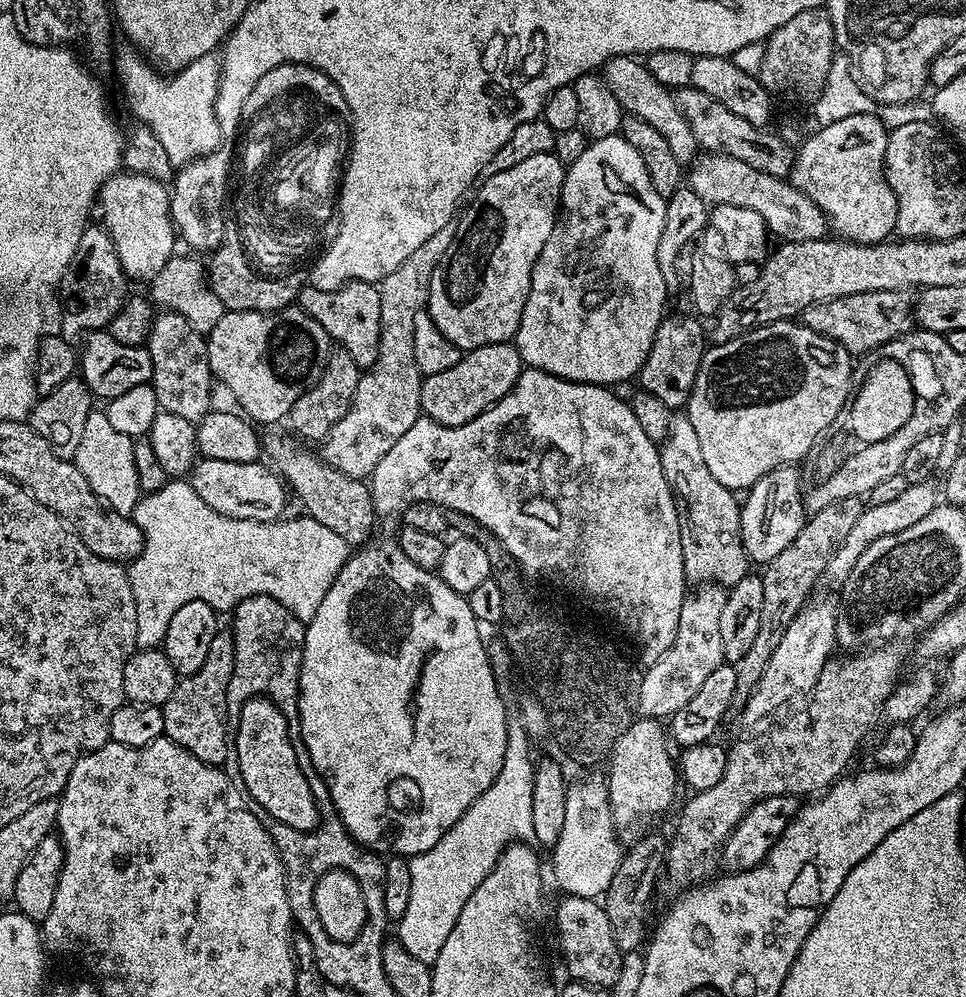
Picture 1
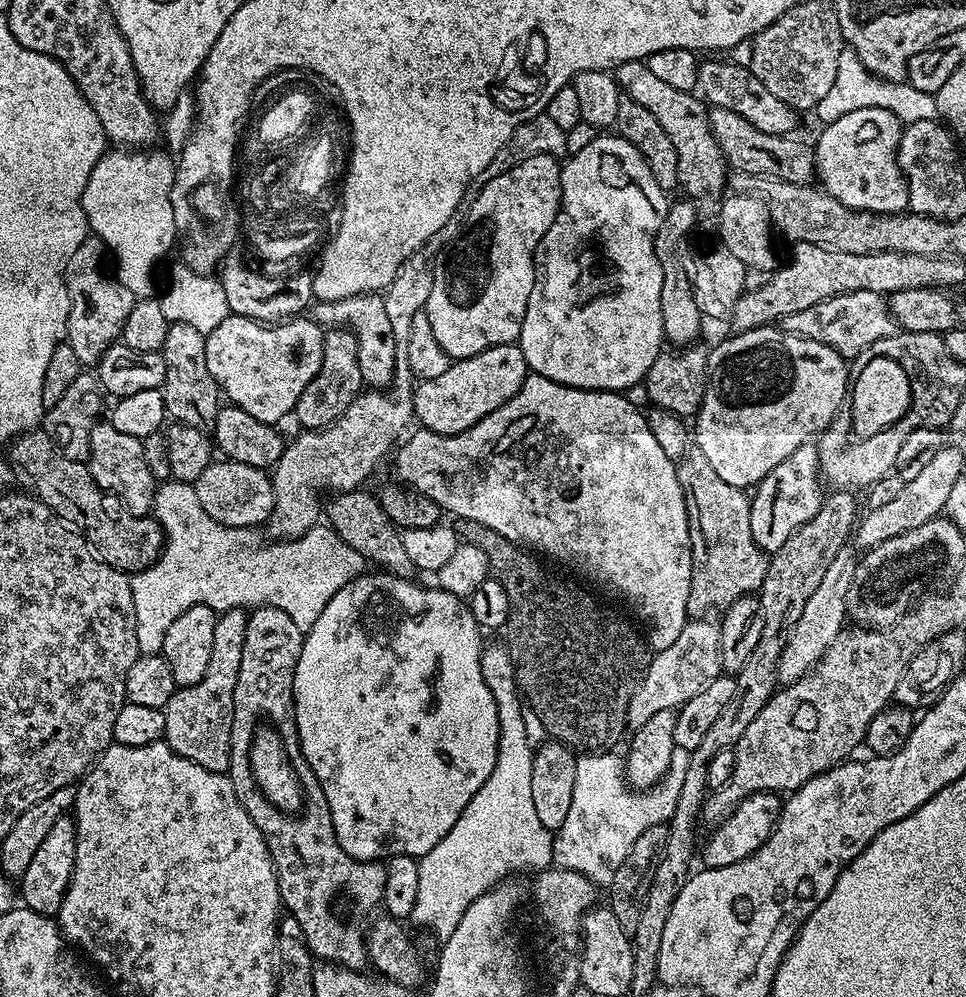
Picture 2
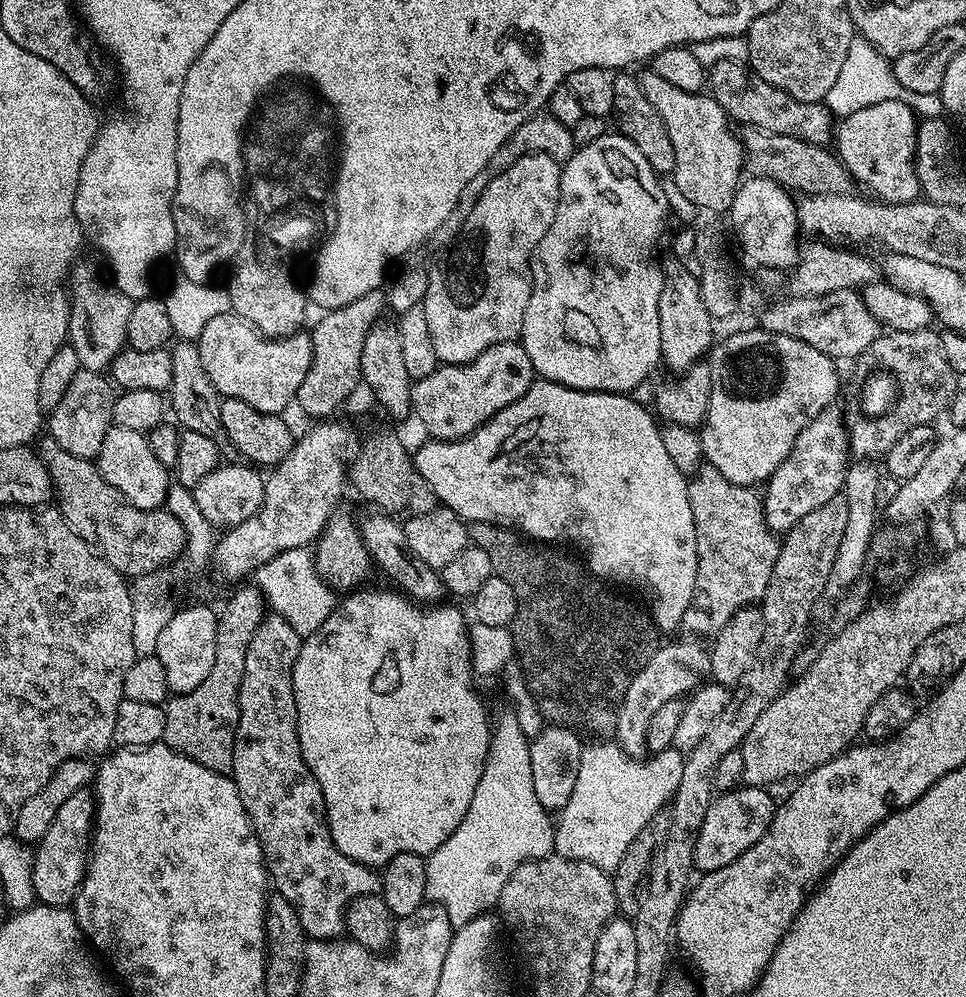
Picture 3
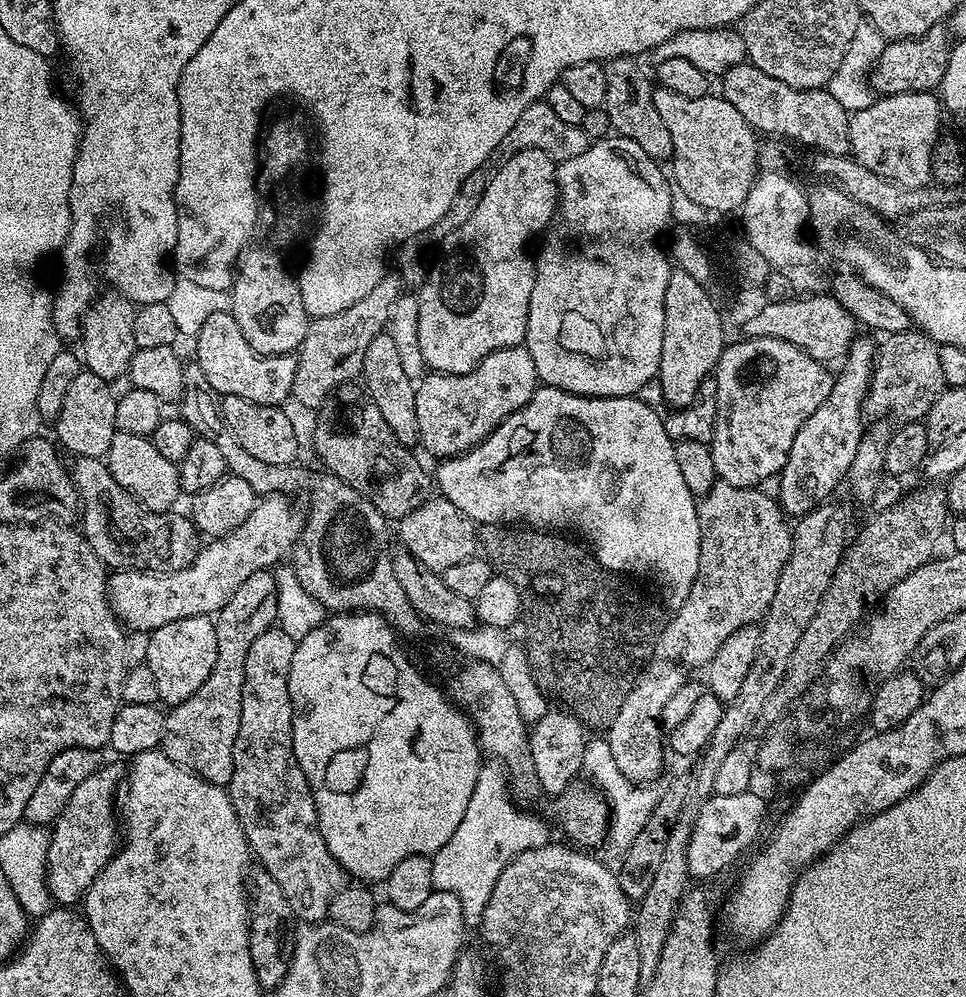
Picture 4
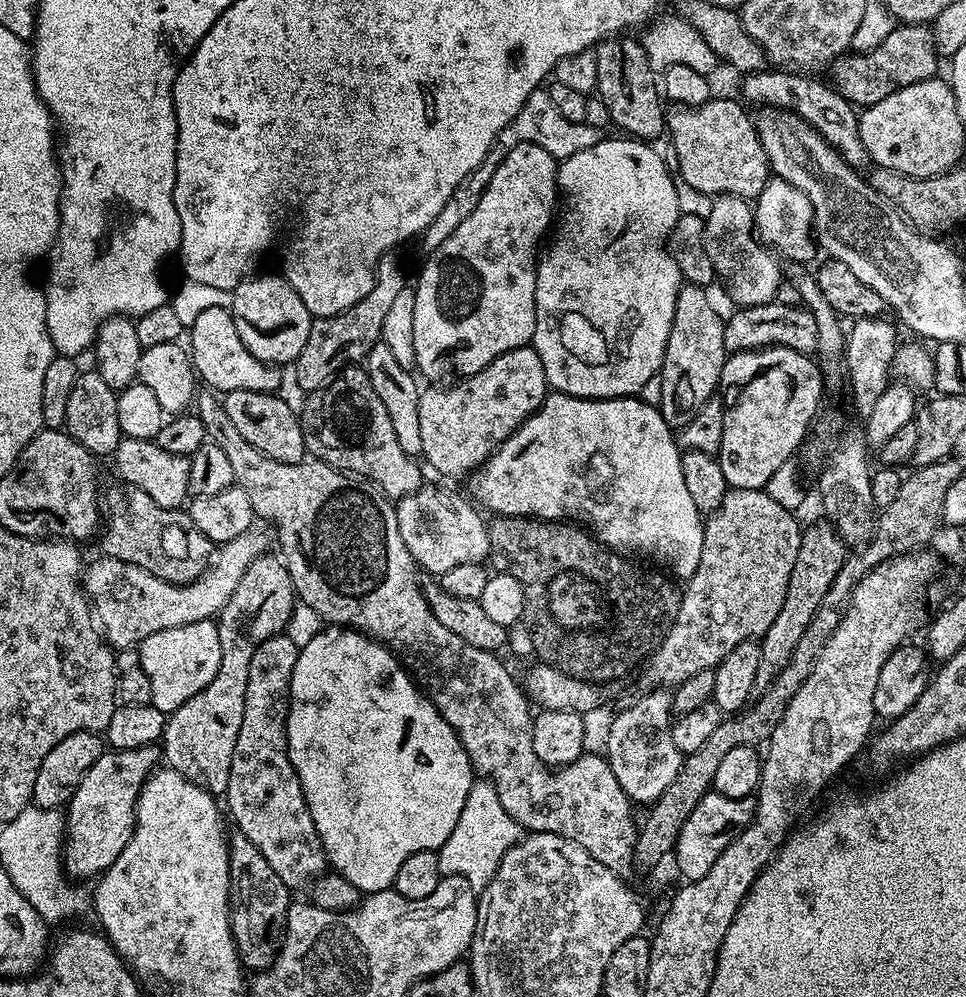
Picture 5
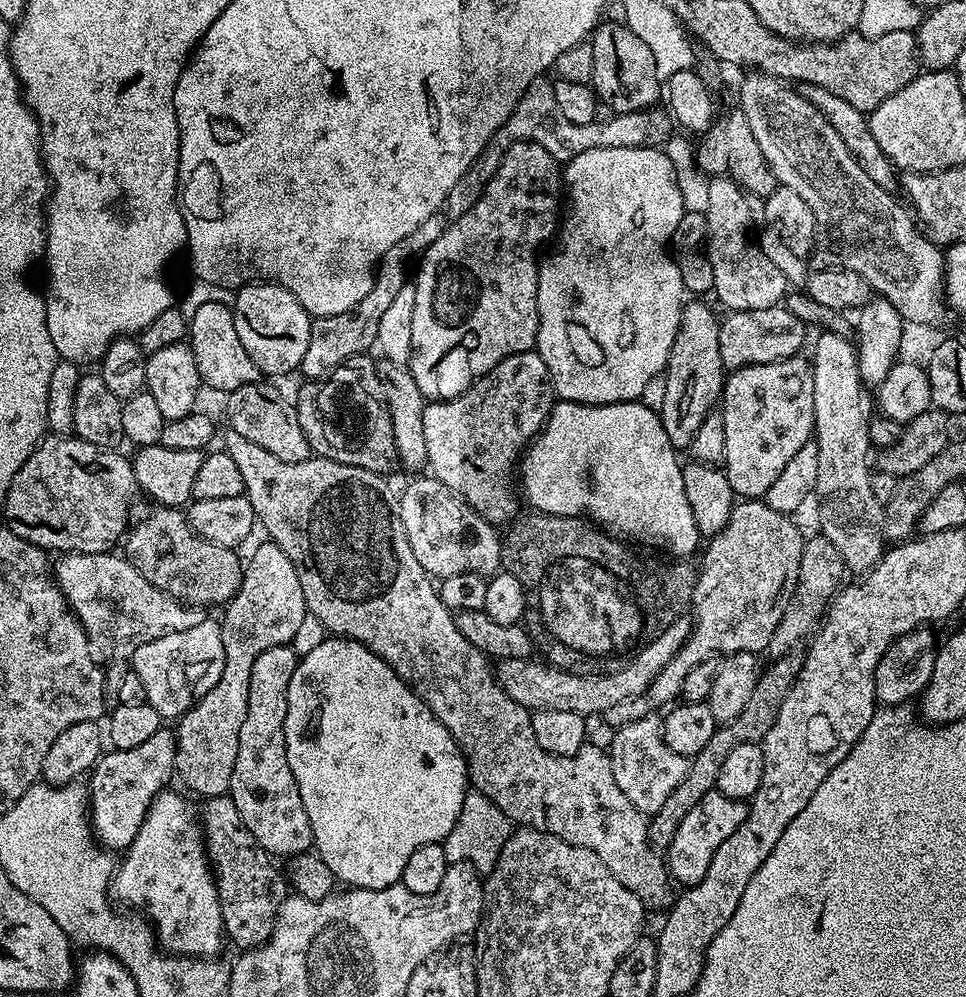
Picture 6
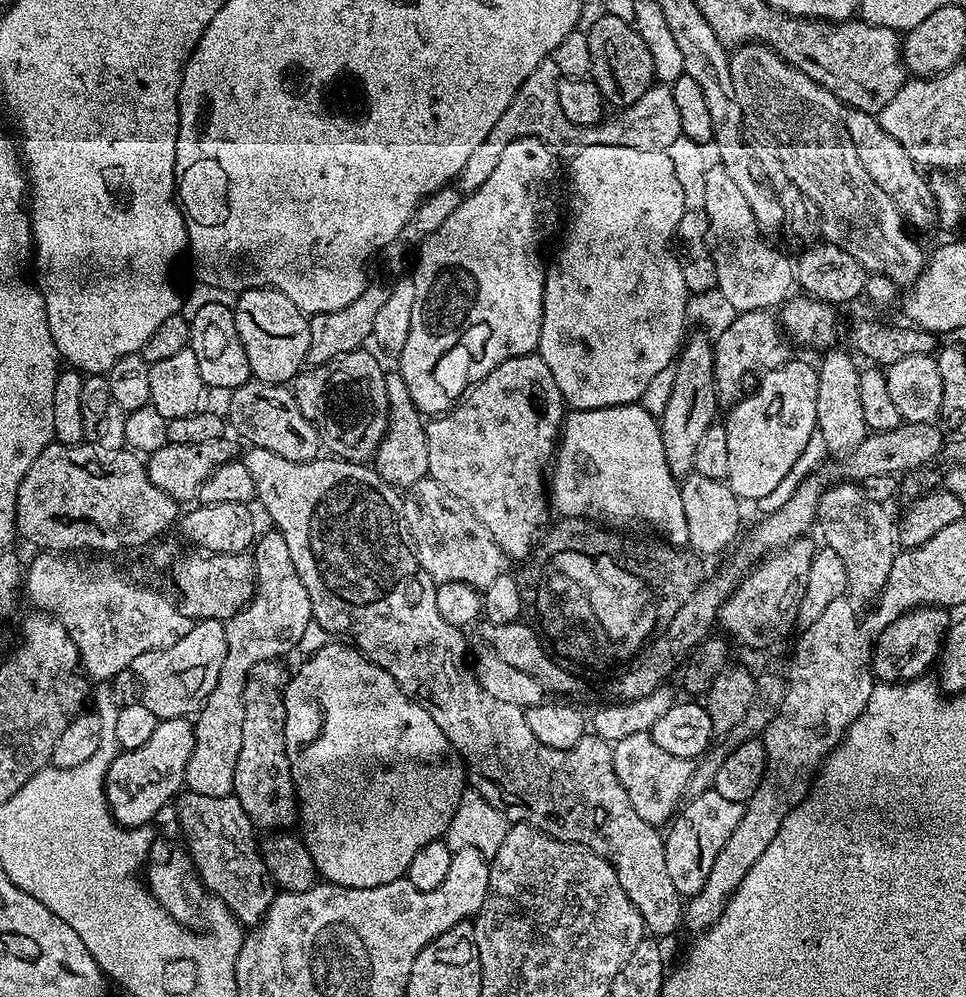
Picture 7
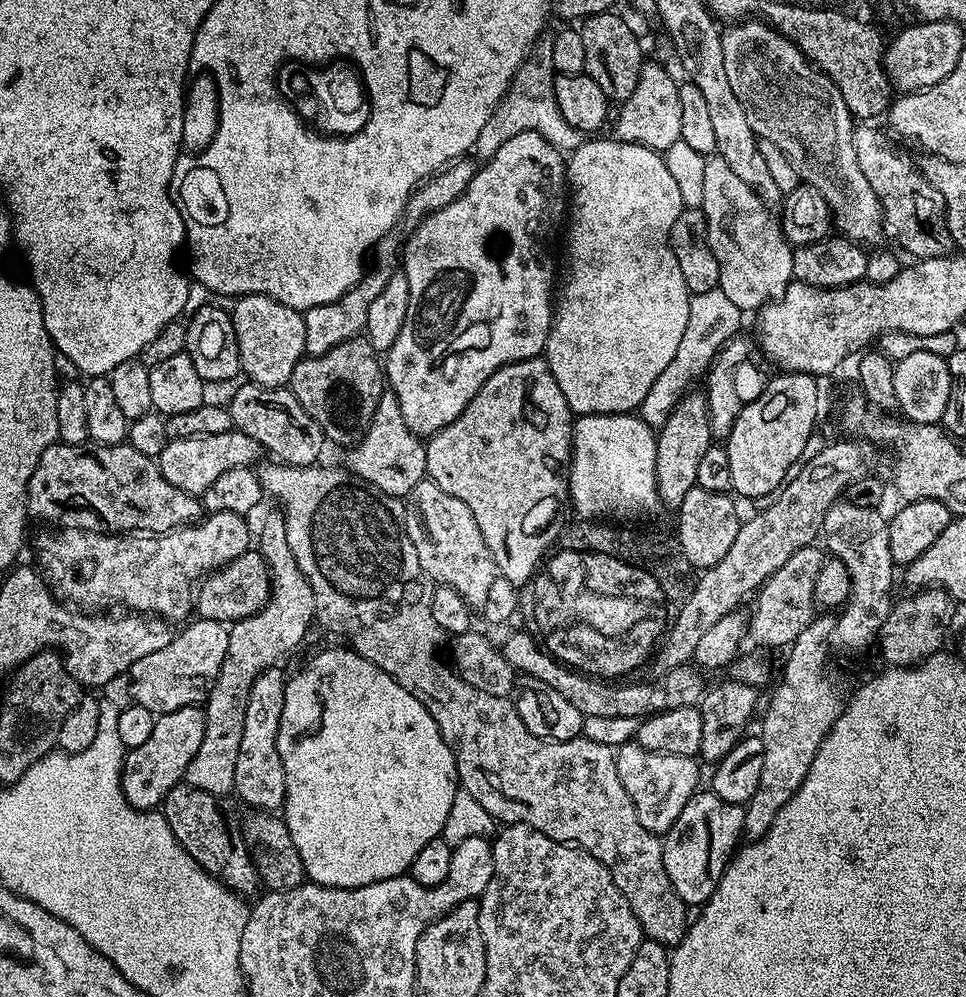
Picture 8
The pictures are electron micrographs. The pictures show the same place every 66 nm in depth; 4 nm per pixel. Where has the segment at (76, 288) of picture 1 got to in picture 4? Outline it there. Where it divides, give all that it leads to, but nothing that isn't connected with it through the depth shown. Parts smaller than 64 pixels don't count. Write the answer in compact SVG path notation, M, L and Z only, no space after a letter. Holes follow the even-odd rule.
M111 294L112 296L97 295L92 301L80 325L79 351L82 353L82 364L87 371L98 374L98 378L109 382L127 377L128 367L136 353L134 342L134 314L137 305L127 300L125 296Z

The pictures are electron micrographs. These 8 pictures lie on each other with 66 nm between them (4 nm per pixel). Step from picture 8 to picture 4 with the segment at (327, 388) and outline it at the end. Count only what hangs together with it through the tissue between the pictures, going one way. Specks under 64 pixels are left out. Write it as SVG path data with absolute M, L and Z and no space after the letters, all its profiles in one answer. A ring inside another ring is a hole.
M359 383L343 384L336 389L324 401L318 415L320 421L312 432L312 440L321 462L328 467L325 469L343 484L367 496L385 518L398 522L429 499L429 473L428 476L424 473L413 449L386 426L386 418L382 418L378 406Z

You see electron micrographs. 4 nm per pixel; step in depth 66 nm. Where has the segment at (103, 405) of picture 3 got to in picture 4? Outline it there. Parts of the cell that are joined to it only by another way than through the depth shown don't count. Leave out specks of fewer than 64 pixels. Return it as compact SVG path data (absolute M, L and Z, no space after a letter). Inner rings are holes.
M81 370L78 378L74 378L74 382L66 394L66 399L62 401L62 410L54 421L57 436L55 439L65 453L72 452L73 457L107 457L110 442L114 442L118 431L116 426L118 396L117 393L112 393L112 388L113 385L109 381L98 378L98 374L87 370Z

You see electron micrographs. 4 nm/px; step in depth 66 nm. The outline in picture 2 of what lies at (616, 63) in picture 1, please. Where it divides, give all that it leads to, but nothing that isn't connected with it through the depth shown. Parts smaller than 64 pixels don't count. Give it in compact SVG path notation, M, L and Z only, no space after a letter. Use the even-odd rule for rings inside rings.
M642 60L616 65L614 75L621 93L627 99L638 102L638 106L646 106L646 110L658 118L658 126L666 130L670 142L674 142L674 151L678 154L679 187L685 188L689 192L685 193L692 198L721 195L728 182L728 163L708 125L709 109L705 101L699 95L672 89L667 82L659 80Z

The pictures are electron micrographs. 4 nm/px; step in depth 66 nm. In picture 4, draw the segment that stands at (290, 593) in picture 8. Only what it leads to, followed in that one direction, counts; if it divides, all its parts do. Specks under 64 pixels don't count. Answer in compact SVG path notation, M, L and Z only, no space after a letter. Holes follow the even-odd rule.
M271 571L250 574L250 578L234 590L230 602L215 613L218 658L214 670L210 670L210 678L206 678L186 702L173 704L167 709L162 750L178 762L178 766L211 784L226 786L234 774L234 738L238 738L238 726L242 722L246 654L250 654L254 638L277 623L277 610L275 575Z

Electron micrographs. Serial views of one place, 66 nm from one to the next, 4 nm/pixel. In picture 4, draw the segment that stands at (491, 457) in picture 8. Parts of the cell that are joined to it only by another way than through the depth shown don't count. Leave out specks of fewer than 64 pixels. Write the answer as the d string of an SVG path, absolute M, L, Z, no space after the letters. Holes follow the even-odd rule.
M527 347L494 350L474 370L459 376L429 371L416 384L414 414L418 414L418 440L436 458L468 452L490 435L514 410L522 410L536 392L538 377Z

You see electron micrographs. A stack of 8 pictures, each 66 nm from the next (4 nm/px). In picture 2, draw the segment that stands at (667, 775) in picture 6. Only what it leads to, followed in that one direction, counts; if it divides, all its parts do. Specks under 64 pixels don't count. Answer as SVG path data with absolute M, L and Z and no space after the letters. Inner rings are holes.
M692 618L684 625L682 634L678 634L677 640L671 645L666 646L666 650L655 653L649 659L643 673L642 679L637 683L634 694L630 698L630 706L628 707L628 728L635 730L646 726L646 718L650 718L653 714L658 714L658 710L663 708L679 709L680 705L685 704L690 698L694 698L694 694L698 694L698 690L702 690L710 682L714 682L714 678L722 675L720 666L720 625L708 621L708 618Z

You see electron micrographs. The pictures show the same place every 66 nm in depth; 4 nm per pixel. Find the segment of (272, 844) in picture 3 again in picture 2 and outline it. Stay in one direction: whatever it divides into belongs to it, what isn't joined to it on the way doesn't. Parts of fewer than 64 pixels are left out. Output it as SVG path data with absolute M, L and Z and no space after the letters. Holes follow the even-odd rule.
M256 606L248 612L246 642L242 642L242 666L238 666L238 682L234 686L234 714L230 734L232 753L226 774L232 780L234 794L238 794L238 802L242 802L246 814L254 818L254 826L262 830L262 838L270 850L272 865L276 869L281 905L286 909L287 915L293 916L298 926L302 926L302 934L306 934L306 942L313 957L320 962L331 962L345 968L360 970L369 963L361 929L359 932L354 925L343 924L331 912L332 896L345 892L350 899L357 900L360 904L379 905L384 898L386 870L383 863L375 860L355 860L350 854L346 854L346 850L342 850L334 834L334 822L330 814L330 806L326 802L326 794L322 794L322 786L300 749L300 739L296 733L296 717L292 715L292 687L294 686L294 670L298 662L298 654L302 654L304 637L305 633L300 632L298 626L294 626L294 622L290 622L290 614L286 614L286 610L278 610L274 606ZM259 716L265 716L272 723L269 725L275 726L274 731L280 735L288 761L292 763L292 769L296 771L298 782L304 789L304 803L299 814L283 812L280 808L275 808L252 779L248 752L252 749L252 733L257 727L256 719Z

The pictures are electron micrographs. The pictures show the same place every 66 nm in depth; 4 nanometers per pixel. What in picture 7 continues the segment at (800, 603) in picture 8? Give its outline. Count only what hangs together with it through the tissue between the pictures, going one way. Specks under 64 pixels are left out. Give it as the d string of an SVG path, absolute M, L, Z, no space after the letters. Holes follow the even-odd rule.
M800 536L785 548L765 555L762 562L757 563L736 585L731 596L721 606L718 617L719 627L724 627L723 631L733 641L736 639L748 648L768 648L779 636L786 635L794 628L798 602L806 590L810 559L808 542L808 536Z

